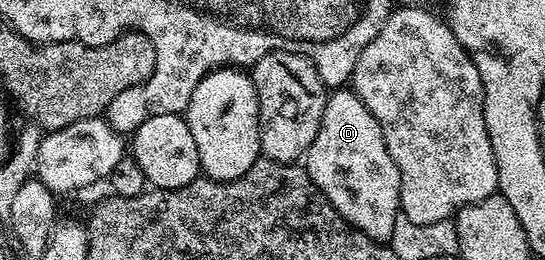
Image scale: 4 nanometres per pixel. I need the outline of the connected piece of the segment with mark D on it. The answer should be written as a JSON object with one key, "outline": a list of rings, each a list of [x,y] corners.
{"outline":[[[335,88],[328,93],[317,136],[313,136],[313,144],[309,144],[305,155],[305,169],[313,184],[317,184],[350,226],[376,242],[391,239],[393,224],[401,216],[401,176],[393,156],[389,156],[381,124],[377,124],[373,112],[365,108],[354,90]]]}

